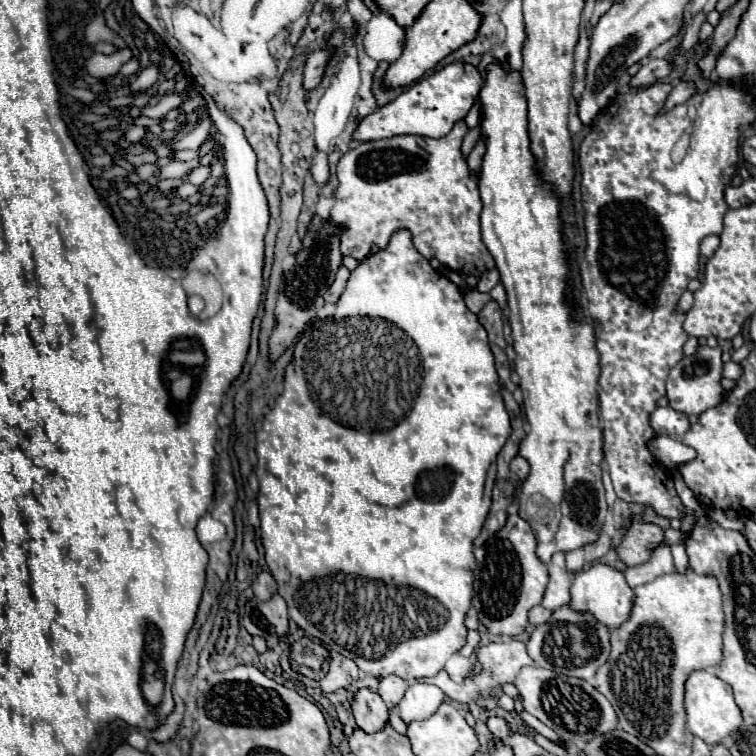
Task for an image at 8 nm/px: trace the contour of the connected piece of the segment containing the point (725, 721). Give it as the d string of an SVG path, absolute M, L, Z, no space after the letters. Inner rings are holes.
M693 671L685 683L687 731L701 737L707 745L717 745L729 737L741 723L741 711L733 699L733 689L709 671Z

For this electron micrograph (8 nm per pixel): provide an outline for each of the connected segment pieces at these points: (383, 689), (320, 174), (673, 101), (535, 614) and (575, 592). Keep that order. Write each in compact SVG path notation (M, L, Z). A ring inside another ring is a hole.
M385 677L381 679L377 693L381 695L388 707L397 711L407 687L408 683L400 677Z
M317 149L317 151L313 153L313 161L311 161L311 163L313 163L313 165L311 165L311 175L313 175L313 179L315 179L319 185L327 183L327 177L329 177L327 155Z
M679 81L679 83L671 89L671 93L667 95L665 105L661 107L661 111L659 111L659 113L667 113L667 111L669 111L669 109L673 109L675 105L681 105L681 103L683 103L683 101L687 101L693 93L695 93L695 85L693 85L693 83Z
M537 605L537 607L533 607L533 609L529 611L529 623L531 623L531 625L541 625L541 623L545 623L549 617L551 617L551 611L543 609L541 605Z
M593 563L591 567L575 573L575 579L571 585L569 607L577 613L593 615L607 629L617 629L631 617L633 601L635 601L635 593L625 581L625 573L607 563Z

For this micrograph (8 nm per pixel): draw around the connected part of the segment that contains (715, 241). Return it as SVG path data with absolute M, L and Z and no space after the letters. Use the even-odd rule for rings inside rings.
M718 236L706 237L700 245L701 255L706 258L711 257L711 255L717 250L717 247L719 247L719 244L720 239Z

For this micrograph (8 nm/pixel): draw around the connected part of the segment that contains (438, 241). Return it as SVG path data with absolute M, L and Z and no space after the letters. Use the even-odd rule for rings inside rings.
M459 121L451 129L451 133L441 139L429 139L421 135L397 135L379 141L355 143L355 147L349 149L337 165L339 185L333 195L335 205L329 217L329 223L341 229L341 253L363 259L373 245L383 249L389 243L393 231L405 227L411 231L419 253L427 259L437 257L447 267L465 275L481 275L483 271L493 269L495 261L481 241L477 177L471 175L467 161L461 155L461 141L465 133L467 125L465 121Z

